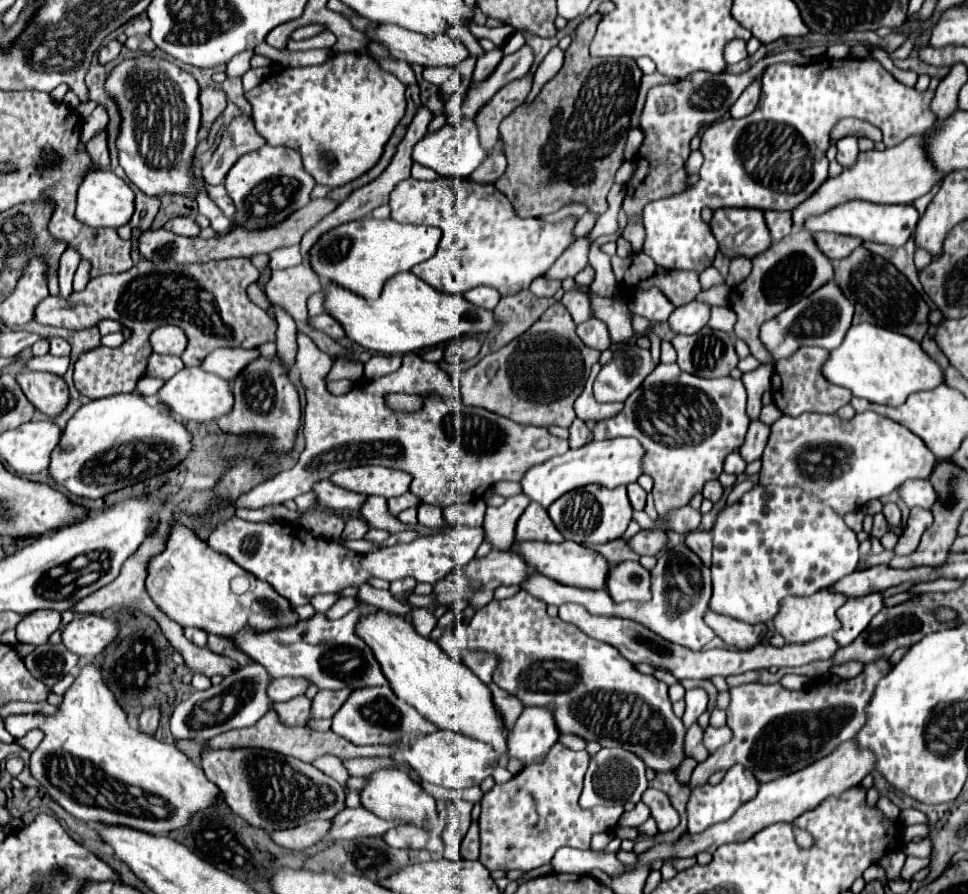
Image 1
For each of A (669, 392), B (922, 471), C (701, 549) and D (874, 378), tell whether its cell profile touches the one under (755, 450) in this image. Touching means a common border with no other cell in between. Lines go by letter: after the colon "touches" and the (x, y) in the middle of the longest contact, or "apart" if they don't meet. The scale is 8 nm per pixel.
A: touches (744, 436)
B: touches (766, 443)
C: apart
D: apart

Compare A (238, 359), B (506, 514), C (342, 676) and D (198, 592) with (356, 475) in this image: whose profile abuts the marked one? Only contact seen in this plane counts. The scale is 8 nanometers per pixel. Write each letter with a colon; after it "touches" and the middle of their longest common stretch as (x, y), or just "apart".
A: apart
B: apart
C: apart
D: apart

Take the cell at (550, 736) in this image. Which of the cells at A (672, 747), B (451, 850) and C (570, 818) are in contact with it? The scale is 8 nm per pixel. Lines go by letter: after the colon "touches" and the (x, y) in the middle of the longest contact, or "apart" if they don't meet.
A: touches (550, 713)
B: apart
C: touches (545, 757)

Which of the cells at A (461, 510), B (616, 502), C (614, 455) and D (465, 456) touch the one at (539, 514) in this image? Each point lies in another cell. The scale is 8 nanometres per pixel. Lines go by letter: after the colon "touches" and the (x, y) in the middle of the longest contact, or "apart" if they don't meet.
A: apart
B: touches (554, 524)
C: touches (539, 504)
D: apart

